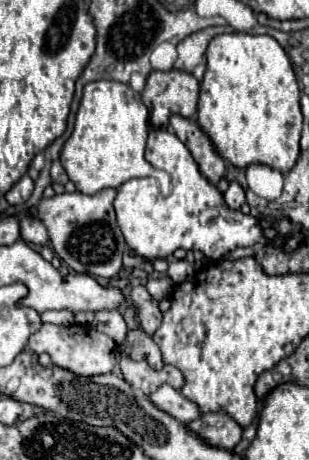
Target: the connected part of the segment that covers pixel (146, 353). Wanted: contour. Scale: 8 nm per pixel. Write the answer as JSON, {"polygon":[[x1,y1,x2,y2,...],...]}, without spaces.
{"polygon":[[133,329,133,331,129,331,127,341,129,341,129,347,131,347,131,359,133,359,133,361,147,359,149,365,151,365,153,369,157,369,157,371,163,367,163,359,161,359,159,347,155,345,155,341,153,341,143,329]]}

